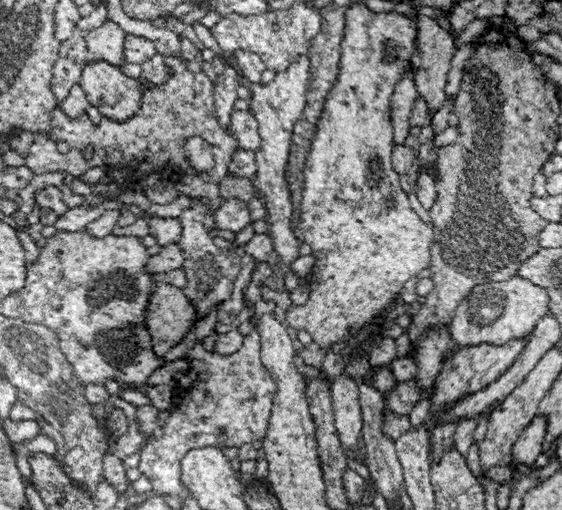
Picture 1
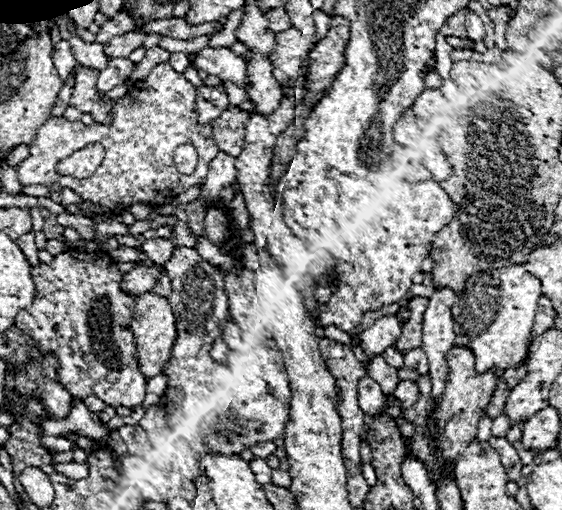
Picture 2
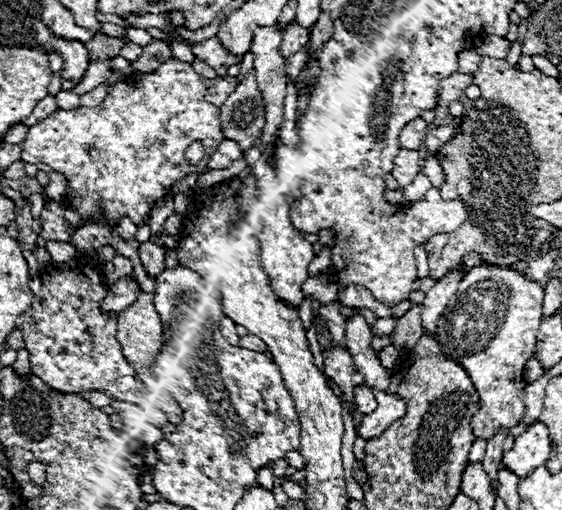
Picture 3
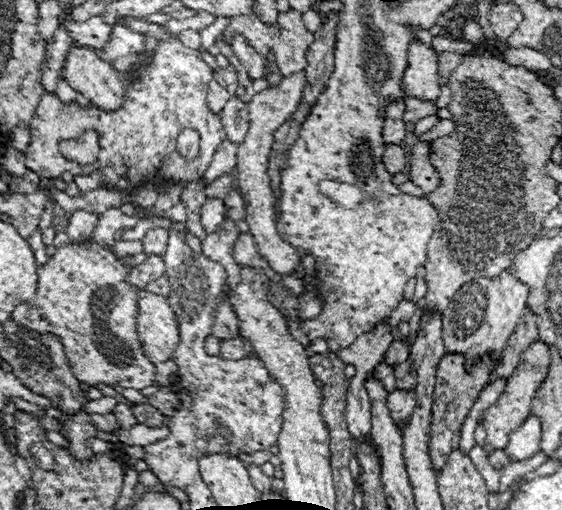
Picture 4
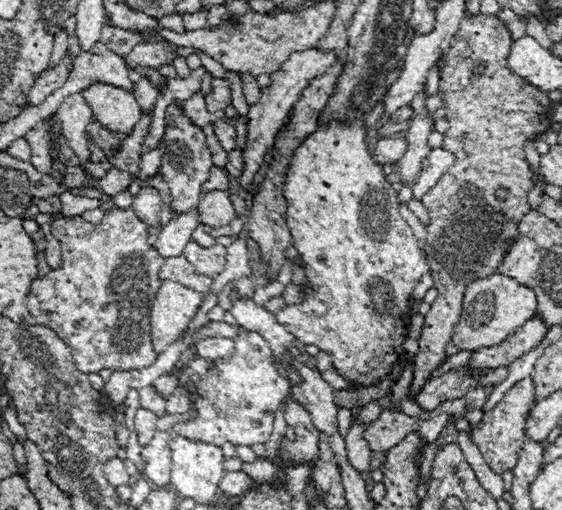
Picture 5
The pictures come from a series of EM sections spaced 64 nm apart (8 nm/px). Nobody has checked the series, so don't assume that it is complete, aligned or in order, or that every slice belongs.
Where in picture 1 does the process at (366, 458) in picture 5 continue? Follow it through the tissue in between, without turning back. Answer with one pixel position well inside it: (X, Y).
(345, 394)

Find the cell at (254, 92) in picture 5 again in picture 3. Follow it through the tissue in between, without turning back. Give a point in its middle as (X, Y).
(212, 51)

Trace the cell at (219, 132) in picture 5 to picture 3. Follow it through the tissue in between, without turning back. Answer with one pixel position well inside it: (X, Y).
(244, 114)

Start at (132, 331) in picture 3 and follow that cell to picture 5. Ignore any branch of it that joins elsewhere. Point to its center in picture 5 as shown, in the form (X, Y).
(176, 305)

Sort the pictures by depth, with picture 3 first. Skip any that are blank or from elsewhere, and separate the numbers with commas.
3, 2, 4, 1, 5

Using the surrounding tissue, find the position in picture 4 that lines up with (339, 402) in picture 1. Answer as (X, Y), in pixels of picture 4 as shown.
(348, 409)

